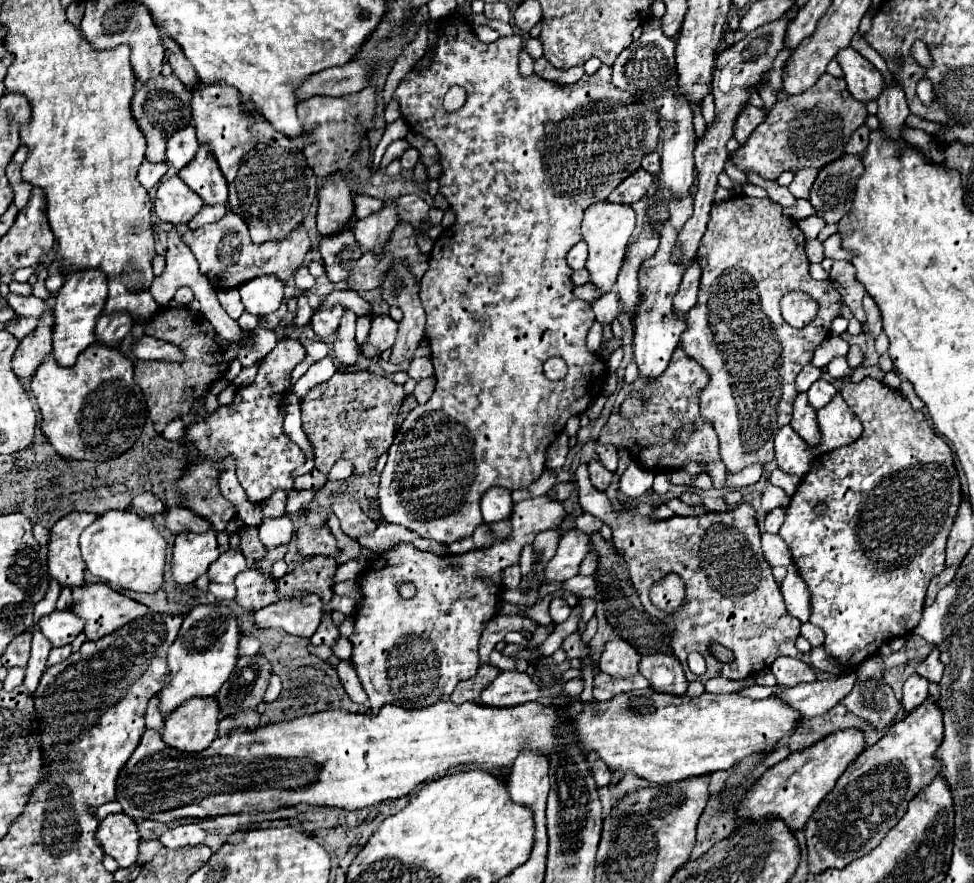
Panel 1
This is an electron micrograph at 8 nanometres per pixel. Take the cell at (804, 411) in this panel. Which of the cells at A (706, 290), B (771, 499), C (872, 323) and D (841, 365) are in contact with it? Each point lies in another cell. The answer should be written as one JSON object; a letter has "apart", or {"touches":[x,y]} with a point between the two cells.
{"A":{"touches":[792,409]},"B":"apart","C":"apart","D":"apart"}

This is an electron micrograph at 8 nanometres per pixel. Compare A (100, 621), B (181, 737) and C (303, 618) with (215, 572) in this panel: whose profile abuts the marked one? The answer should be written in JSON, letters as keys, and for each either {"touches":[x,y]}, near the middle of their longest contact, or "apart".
{"A":"apart","B":"apart","C":"apart"}

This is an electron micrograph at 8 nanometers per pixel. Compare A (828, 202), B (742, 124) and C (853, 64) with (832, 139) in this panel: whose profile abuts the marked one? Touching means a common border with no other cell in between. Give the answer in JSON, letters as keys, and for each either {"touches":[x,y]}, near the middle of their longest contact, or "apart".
{"A":{"touches":[830,161]},"B":{"touches":[755,128]},"C":{"touches":[851,93]}}

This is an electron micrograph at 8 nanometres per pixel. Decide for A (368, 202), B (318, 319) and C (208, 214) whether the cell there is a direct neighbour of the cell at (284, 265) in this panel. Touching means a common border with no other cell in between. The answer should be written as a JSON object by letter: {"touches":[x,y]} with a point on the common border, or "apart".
{"A":"apart","B":"apart","C":{"touches":[209,223]}}

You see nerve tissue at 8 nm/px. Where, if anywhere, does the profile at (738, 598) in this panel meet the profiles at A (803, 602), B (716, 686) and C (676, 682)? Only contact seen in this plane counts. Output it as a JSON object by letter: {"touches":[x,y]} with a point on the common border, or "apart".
{"A":{"touches":[786,607]},"B":{"touches":[722,677]},"C":{"touches":[682,667]}}

